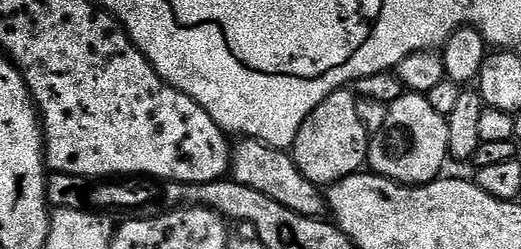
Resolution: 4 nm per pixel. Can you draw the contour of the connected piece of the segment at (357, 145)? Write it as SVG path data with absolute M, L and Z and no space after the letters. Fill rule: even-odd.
M351 90L331 92L309 114L306 122L302 122L292 143L290 155L298 170L310 182L317 186L331 186L347 176L355 176L367 165L370 128L368 132L360 117L359 106L361 107L358 97Z

